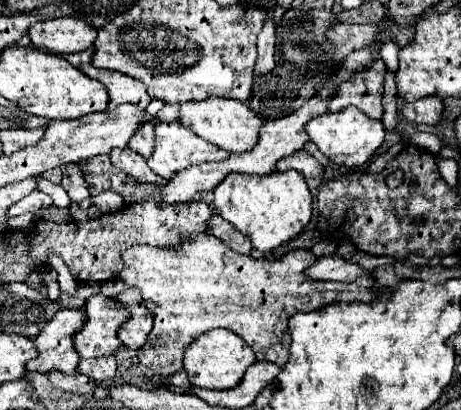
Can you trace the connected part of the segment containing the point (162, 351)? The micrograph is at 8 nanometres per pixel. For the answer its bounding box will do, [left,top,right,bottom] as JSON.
[122,236,380,374]

